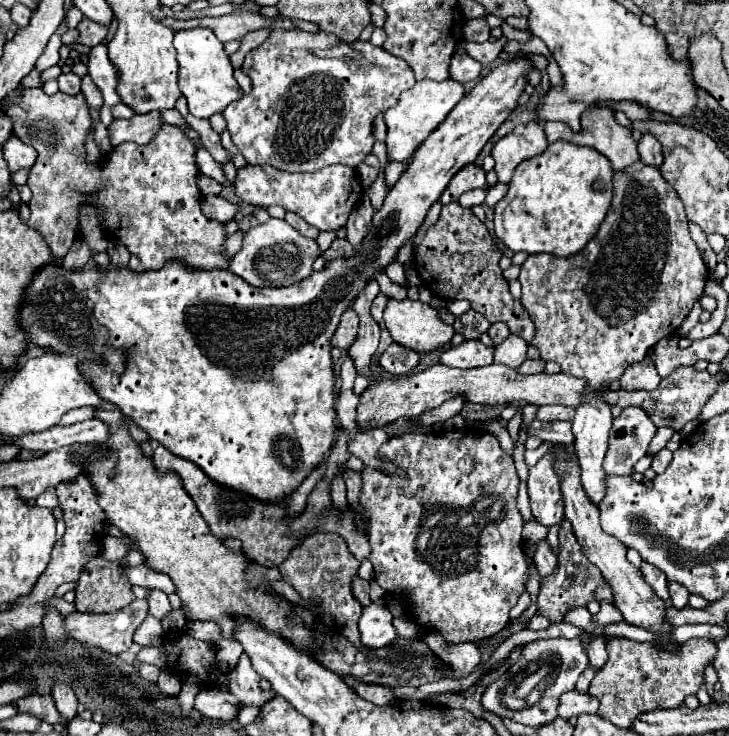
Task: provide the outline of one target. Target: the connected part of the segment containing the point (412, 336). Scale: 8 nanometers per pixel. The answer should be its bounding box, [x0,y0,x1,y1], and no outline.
[384,298,454,352]

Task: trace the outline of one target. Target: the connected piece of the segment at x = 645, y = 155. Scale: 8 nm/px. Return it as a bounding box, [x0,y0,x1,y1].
[638,134,662,166]

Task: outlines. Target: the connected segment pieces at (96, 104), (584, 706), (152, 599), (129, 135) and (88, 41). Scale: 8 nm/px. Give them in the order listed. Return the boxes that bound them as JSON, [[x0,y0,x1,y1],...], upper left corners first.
[[81,75,102,110],[558,690,598,720],[148,590,172,620],[108,112,160,148],[78,18,108,46]]

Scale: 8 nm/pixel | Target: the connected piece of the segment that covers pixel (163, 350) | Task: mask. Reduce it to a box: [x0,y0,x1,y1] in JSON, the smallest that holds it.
[20,54,534,500]

